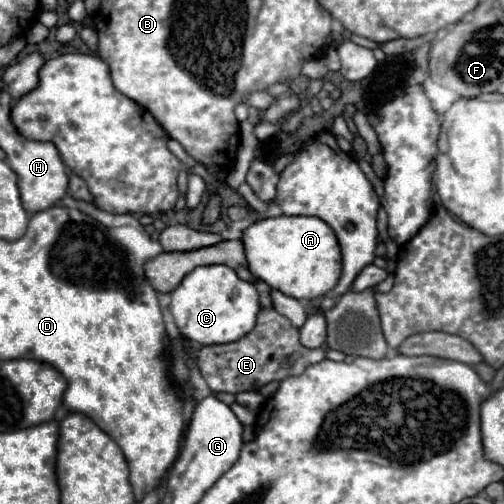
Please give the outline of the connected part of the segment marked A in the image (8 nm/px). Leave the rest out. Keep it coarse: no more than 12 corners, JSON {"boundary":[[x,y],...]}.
{"boundary":[[270,217],[244,233],[248,269],[296,299],[342,273],[318,217]]}

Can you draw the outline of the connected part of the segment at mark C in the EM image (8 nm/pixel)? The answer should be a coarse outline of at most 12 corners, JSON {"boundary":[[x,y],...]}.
{"boundary":[[226,265],[196,267],[170,313],[200,347],[238,341],[260,311]]}

